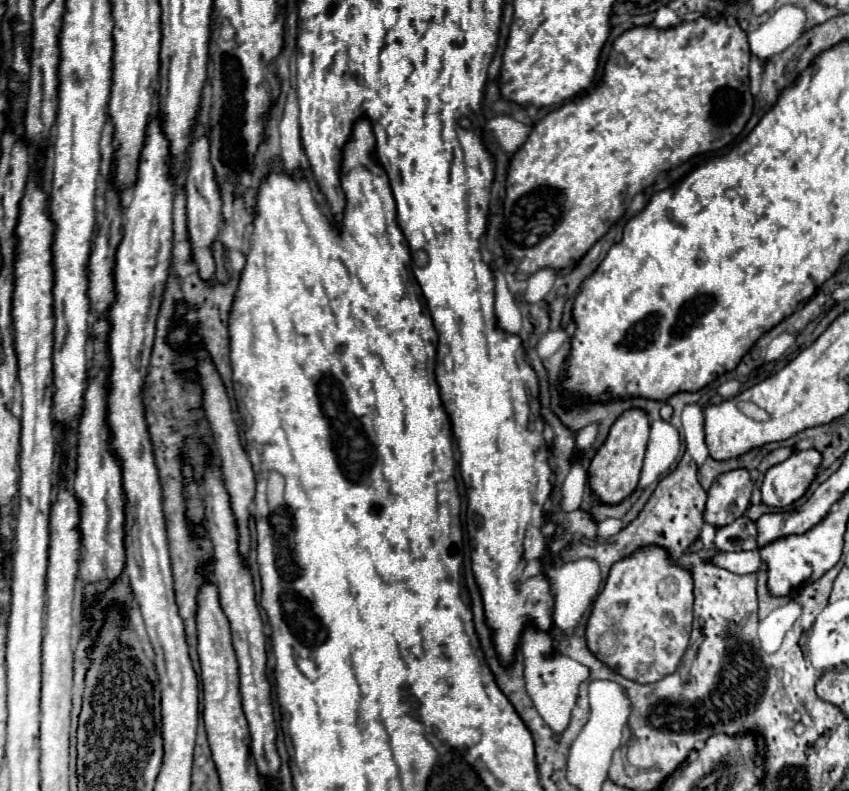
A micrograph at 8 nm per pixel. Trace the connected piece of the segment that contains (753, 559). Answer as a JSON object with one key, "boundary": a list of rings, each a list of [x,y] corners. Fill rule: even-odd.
{"boundary":[[[758,550],[752,552],[720,552],[712,556],[712,564],[734,572],[734,574],[752,574],[758,572],[762,558],[758,554]]]}

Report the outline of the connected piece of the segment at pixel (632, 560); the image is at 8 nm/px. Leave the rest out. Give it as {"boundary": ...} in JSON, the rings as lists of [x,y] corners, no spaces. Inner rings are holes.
{"boundary":[[[642,546],[628,558],[622,558],[612,564],[606,584],[598,594],[596,602],[592,604],[592,614],[586,622],[588,650],[610,670],[618,672],[628,680],[640,684],[658,682],[678,668],[686,652],[692,630],[692,602],[692,572],[676,564],[670,558],[668,550],[664,550],[662,546]]]}

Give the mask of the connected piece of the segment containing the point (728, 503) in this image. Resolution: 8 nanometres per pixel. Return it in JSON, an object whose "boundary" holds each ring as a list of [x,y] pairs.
{"boundary":[[[740,468],[720,474],[708,490],[704,522],[722,528],[740,518],[750,506],[752,482],[750,472]]]}

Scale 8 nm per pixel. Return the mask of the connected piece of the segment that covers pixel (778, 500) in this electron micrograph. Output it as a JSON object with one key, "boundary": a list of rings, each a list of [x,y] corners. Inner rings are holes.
{"boundary":[[[810,448],[794,452],[788,460],[770,468],[760,488],[762,504],[770,508],[784,508],[794,504],[808,490],[820,462],[822,456]]]}

